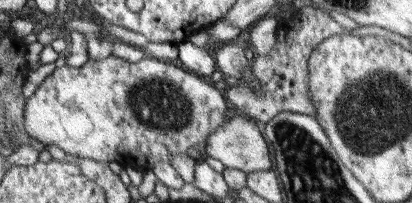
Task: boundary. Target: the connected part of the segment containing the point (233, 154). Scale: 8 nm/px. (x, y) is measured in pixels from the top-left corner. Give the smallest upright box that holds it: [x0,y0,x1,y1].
[204,116,273,173]

